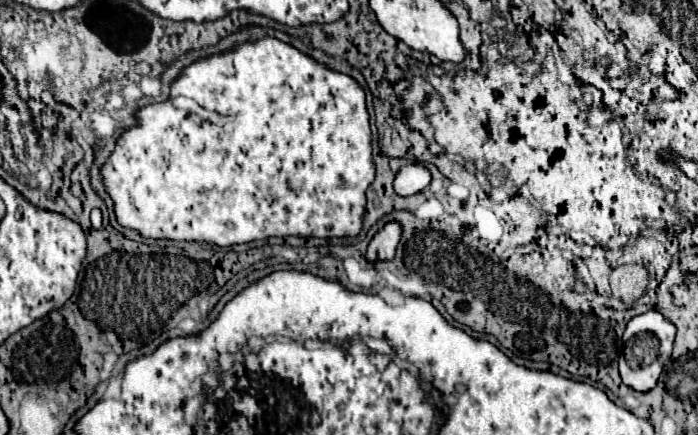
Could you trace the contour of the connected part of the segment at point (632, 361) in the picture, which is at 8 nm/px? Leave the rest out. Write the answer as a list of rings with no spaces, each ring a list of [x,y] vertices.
[[[648,311],[644,315],[630,319],[624,331],[624,351],[622,351],[622,357],[618,358],[622,383],[640,393],[654,389],[666,361],[670,359],[674,335],[676,335],[676,327],[670,321],[666,321],[658,311]]]

